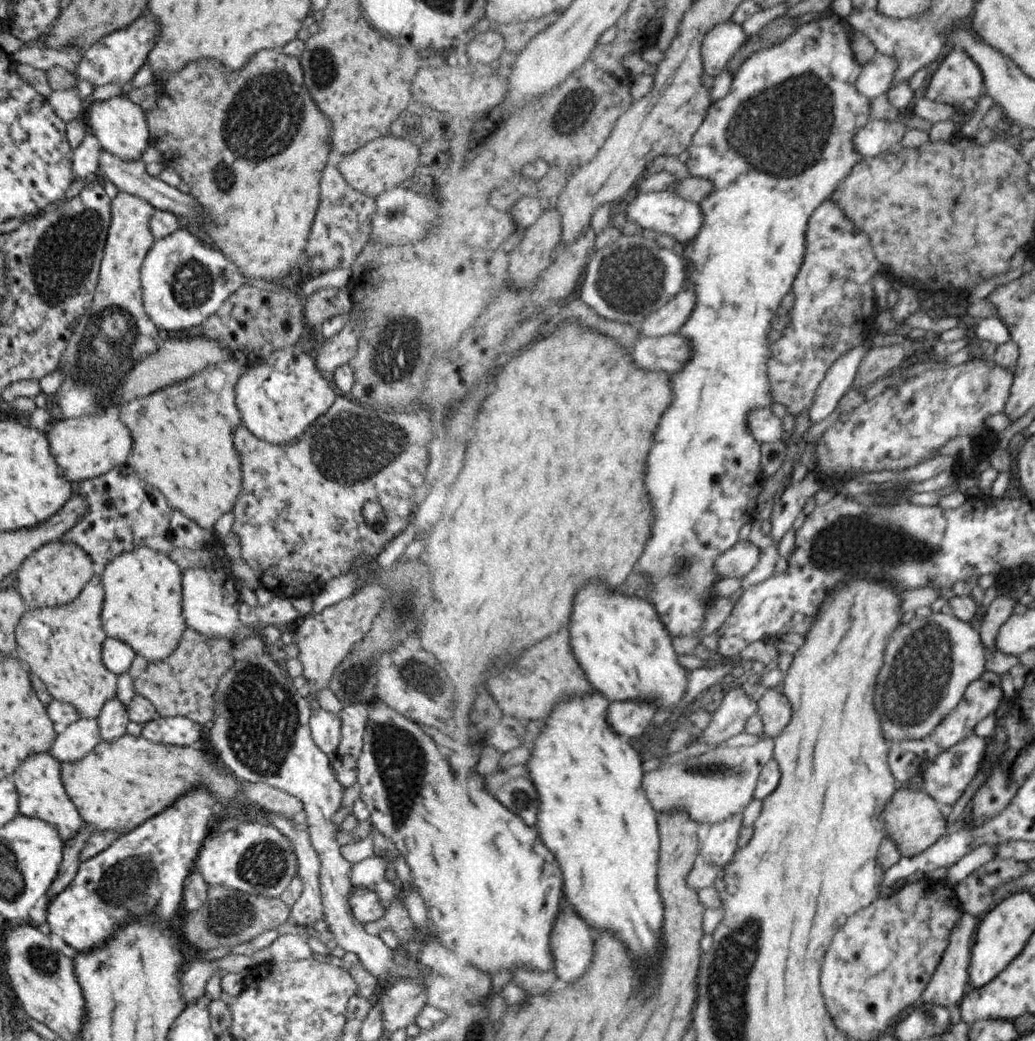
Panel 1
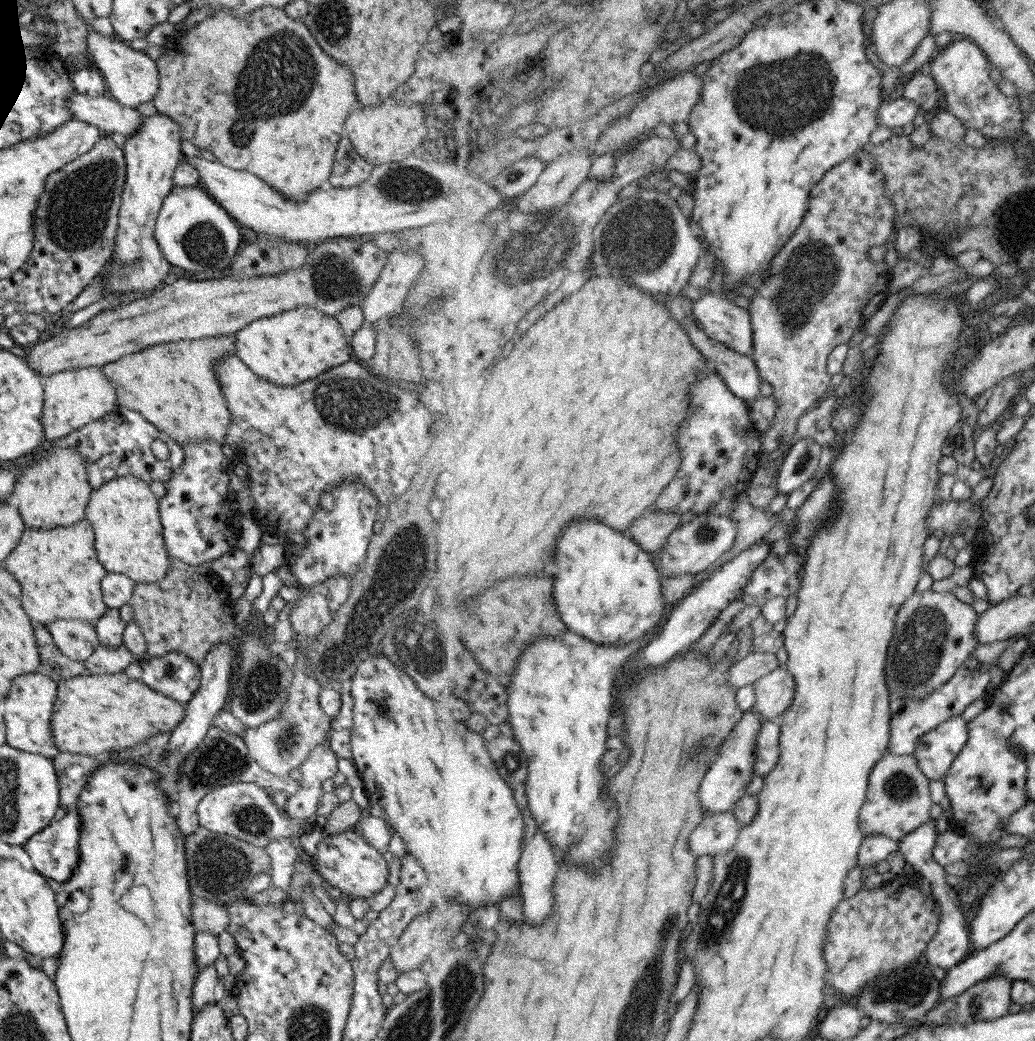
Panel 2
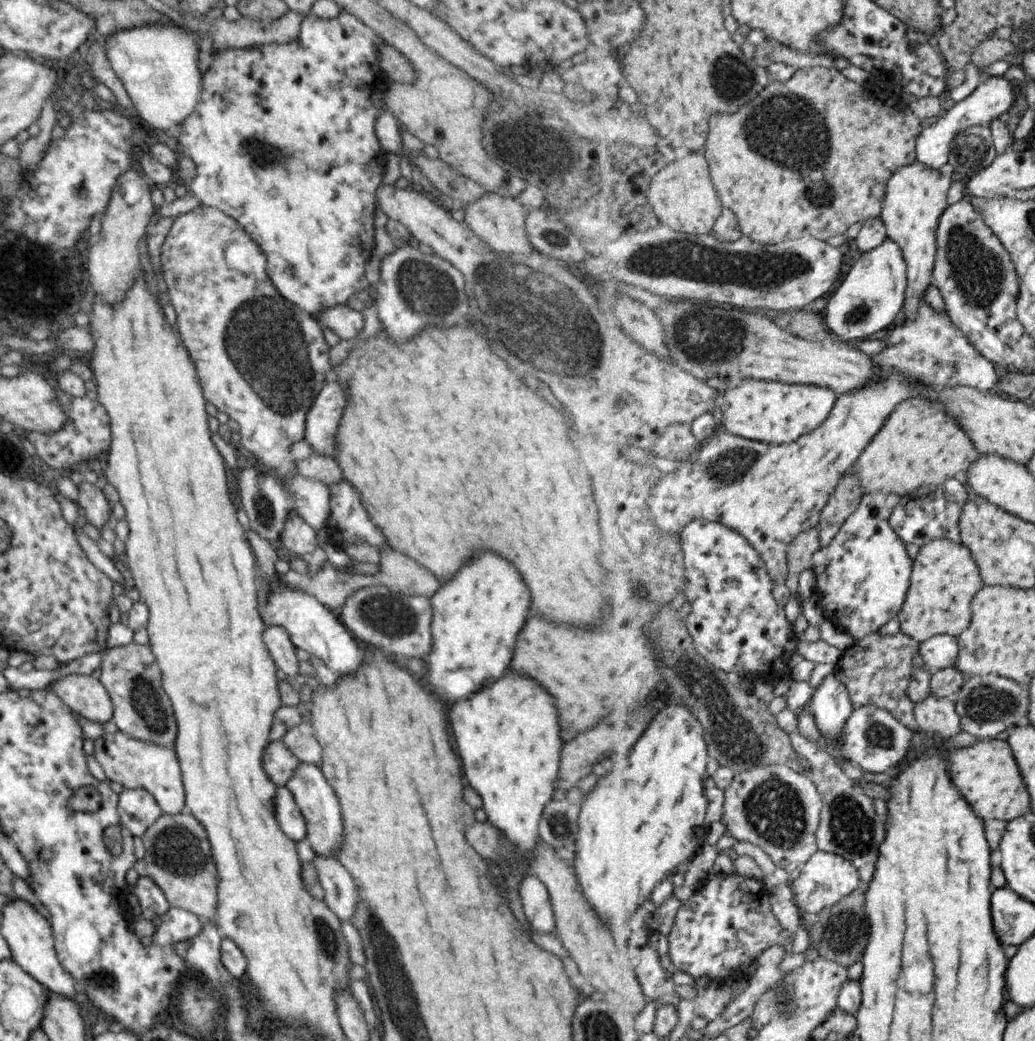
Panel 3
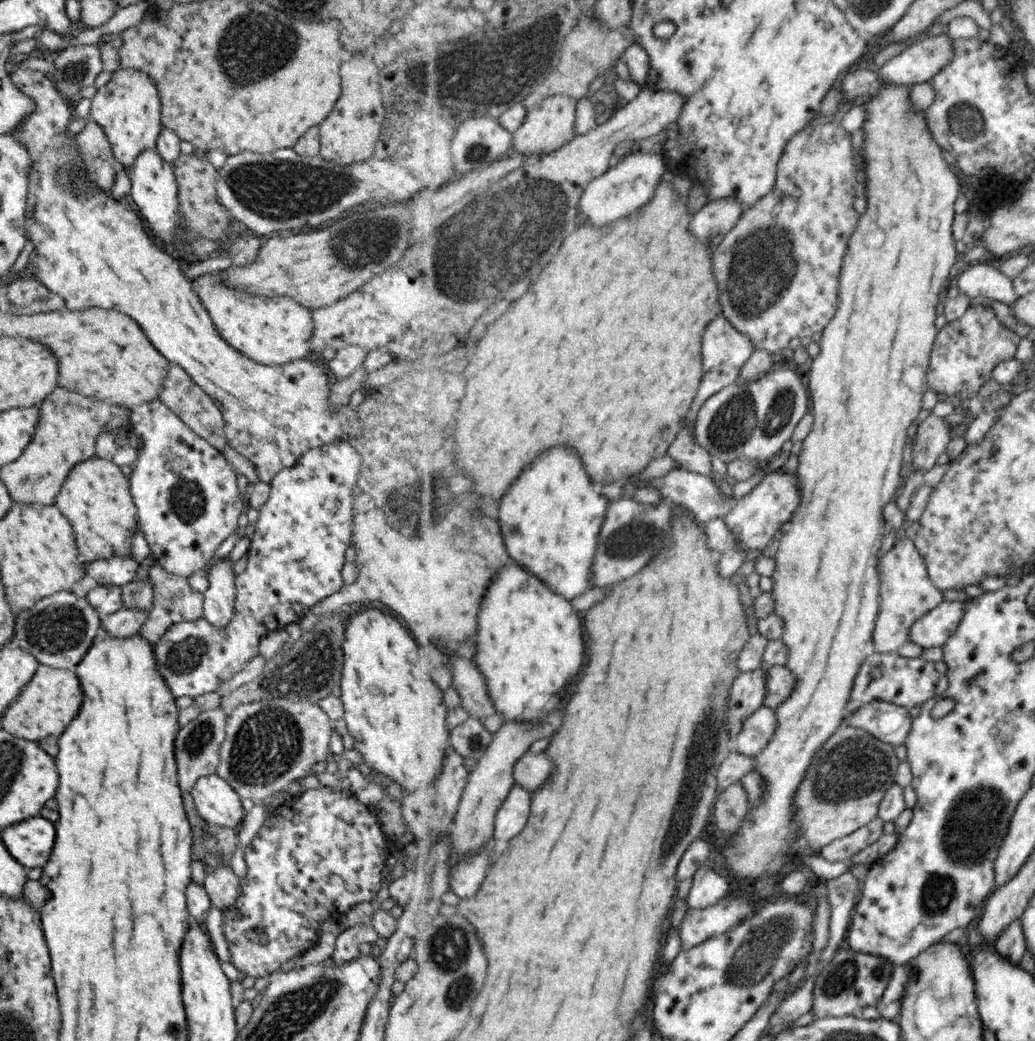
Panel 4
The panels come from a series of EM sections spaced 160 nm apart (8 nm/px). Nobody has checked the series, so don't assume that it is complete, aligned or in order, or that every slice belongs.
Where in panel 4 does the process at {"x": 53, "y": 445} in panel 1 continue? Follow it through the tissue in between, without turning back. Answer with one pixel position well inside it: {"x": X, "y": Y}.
{"x": 0, "y": 439}

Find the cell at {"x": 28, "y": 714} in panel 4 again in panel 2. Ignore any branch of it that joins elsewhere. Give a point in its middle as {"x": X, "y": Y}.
{"x": 92, "y": 715}

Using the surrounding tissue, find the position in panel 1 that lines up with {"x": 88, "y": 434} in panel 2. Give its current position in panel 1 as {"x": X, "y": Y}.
{"x": 93, "y": 494}

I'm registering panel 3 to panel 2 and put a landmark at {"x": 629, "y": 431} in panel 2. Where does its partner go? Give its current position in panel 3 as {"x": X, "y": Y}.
{"x": 438, "y": 498}

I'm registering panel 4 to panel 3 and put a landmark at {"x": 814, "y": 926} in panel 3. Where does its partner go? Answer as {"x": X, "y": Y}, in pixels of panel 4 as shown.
{"x": 231, "y": 850}

